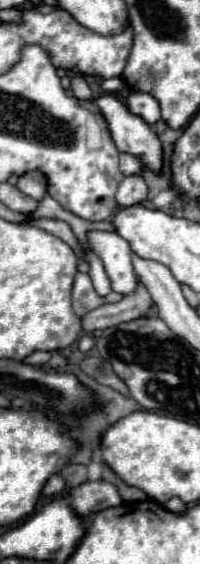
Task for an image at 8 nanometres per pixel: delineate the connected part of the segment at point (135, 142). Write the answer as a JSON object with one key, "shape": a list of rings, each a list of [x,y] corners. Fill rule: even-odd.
{"shape":[[[101,94],[93,98],[93,104],[101,110],[117,150],[137,156],[147,168],[159,172],[163,160],[161,142],[157,134],[149,130],[149,124],[129,114],[127,106],[113,94]]]}

